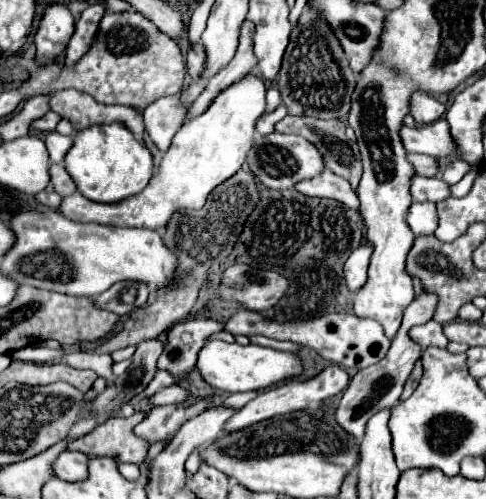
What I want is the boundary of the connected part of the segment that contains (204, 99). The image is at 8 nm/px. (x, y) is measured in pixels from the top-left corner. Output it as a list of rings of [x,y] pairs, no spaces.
[[[243,21],[243,25],[241,25],[241,37],[239,39],[241,41],[239,41],[239,47],[235,51],[235,57],[215,77],[211,77],[211,81],[207,83],[207,87],[203,89],[203,93],[193,101],[193,105],[191,105],[189,113],[187,113],[189,119],[205,113],[207,107],[213,103],[213,99],[221,91],[225,91],[233,83],[241,81],[249,73],[257,71],[257,57],[253,53],[253,23]]]

